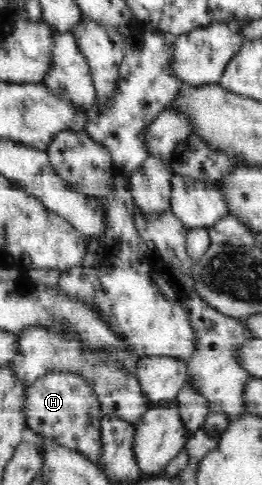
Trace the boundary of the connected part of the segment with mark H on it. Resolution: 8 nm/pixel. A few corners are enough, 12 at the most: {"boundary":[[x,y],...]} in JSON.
{"boundary":[[50,374],[26,388],[32,435],[98,462],[92,387]]}

